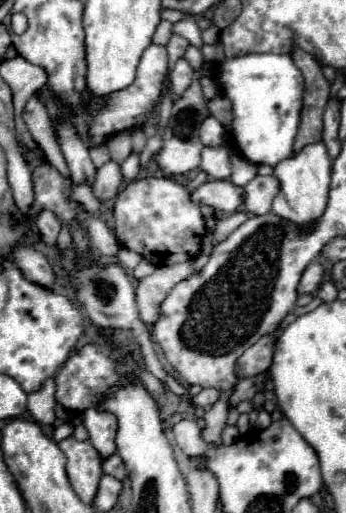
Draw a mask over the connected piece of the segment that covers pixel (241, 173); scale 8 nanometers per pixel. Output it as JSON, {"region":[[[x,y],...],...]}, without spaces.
{"region":[[[231,155],[231,183],[243,187],[247,185],[255,175],[257,175],[257,165],[253,165],[251,161],[245,161],[245,157],[241,155]]]}

